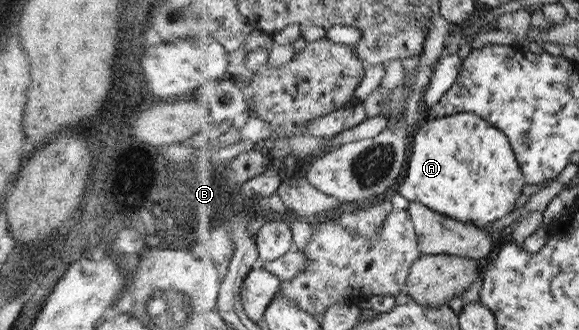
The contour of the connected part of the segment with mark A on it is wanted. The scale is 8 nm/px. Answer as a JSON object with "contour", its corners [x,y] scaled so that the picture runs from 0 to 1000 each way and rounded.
{"contour":[[[796,339],[765,358],[739,358],[718,385],[715,418],[708,509],[687,567],[689,588],[710,612],[731,612],[779,664],[831,691],[886,639],[889,609],[903,579],[905,536],[900,536],[900,500],[886,445],[860,385],[819,342]]]}

